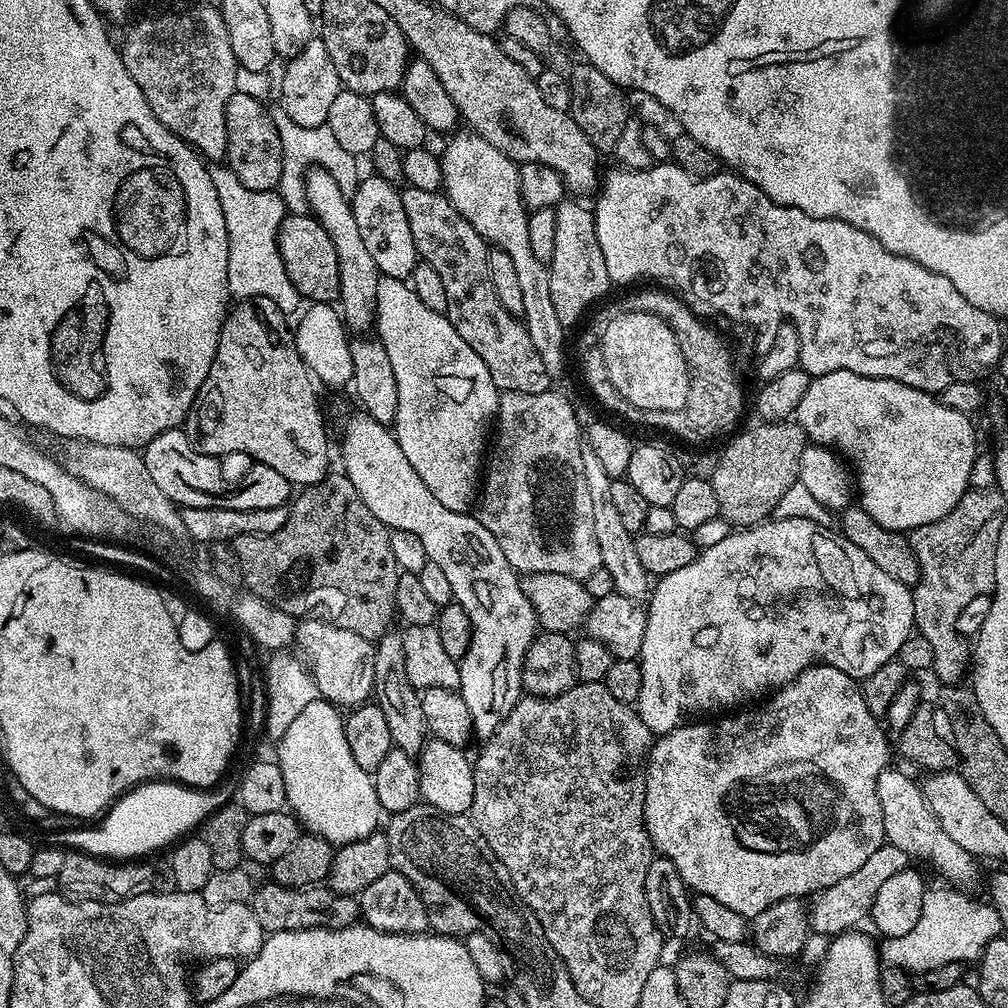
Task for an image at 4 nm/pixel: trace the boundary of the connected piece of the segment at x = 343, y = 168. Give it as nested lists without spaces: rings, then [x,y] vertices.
[[[284,122],[279,125],[279,130],[283,146],[283,168],[277,191],[289,213],[305,213],[309,209],[308,200],[305,198],[305,180],[311,167],[326,169],[343,192],[350,194],[355,191],[360,181],[357,155],[338,144],[329,126],[307,129],[291,122]]]

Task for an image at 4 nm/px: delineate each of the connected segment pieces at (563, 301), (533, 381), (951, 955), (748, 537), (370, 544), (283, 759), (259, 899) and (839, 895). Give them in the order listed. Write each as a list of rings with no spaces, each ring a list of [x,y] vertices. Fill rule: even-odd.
[[[561,202],[556,205],[556,222],[554,224],[554,254],[548,264],[548,277],[550,278],[550,298],[554,298],[554,310],[558,314],[558,322],[562,322],[564,329],[572,328],[584,316],[584,311],[595,300],[603,301],[610,289],[608,271],[606,270],[606,258],[602,258],[602,246],[598,246],[598,234],[596,233],[596,218],[591,211],[588,212],[580,204],[568,204]]]
[[[408,186],[401,191],[400,197],[402,198],[402,206],[406,210],[406,222],[410,222],[410,234],[414,234],[417,257],[423,263],[434,266],[434,270],[438,270],[438,274],[442,274],[442,283],[446,285],[446,306],[448,307],[446,315],[448,321],[454,326],[454,330],[458,330],[458,334],[462,334],[466,346],[470,346],[470,350],[474,350],[474,354],[478,354],[478,358],[482,358],[482,362],[486,362],[486,370],[490,370],[490,378],[494,378],[496,389],[500,392],[517,392],[518,394],[542,394],[549,391],[553,387],[554,377],[546,370],[546,362],[542,362],[538,350],[534,347],[534,342],[530,342],[527,326],[525,326],[521,317],[512,316],[510,310],[506,310],[506,306],[502,306],[502,302],[498,302],[498,294],[494,294],[494,286],[490,282],[490,270],[488,269],[489,245],[485,244],[484,239],[478,234],[478,230],[474,230],[474,226],[470,226],[470,222],[466,222],[466,218],[462,218],[462,214],[458,214],[458,210],[454,210],[454,206],[448,201],[448,197],[444,195],[443,191],[431,192],[430,190],[418,190]]]
[[[952,886],[944,888],[929,887],[922,898],[922,915],[918,922],[902,938],[887,938],[879,945],[878,951],[884,964],[893,964],[896,968],[902,968],[909,974],[931,970],[936,966],[946,963],[960,963],[967,965],[968,960],[979,961],[980,955],[986,950],[989,942],[997,939],[1005,931],[1002,922],[998,918],[998,910],[994,910],[991,902],[984,904],[980,900],[971,900],[965,891],[957,890]]]
[[[790,518],[789,520],[769,519],[767,522],[743,530],[733,530],[722,542],[703,549],[694,562],[682,566],[682,570],[674,570],[674,574],[666,574],[655,581],[646,601],[646,630],[642,638],[642,650],[638,657],[642,670],[642,690],[635,702],[635,709],[642,722],[657,737],[662,737],[670,730],[681,728],[693,718],[700,718],[703,712],[720,714],[725,710],[744,706],[747,700],[759,701],[767,697],[770,690],[783,688],[790,681],[802,674],[804,668],[815,664],[829,664],[846,674],[850,674],[857,682],[863,682],[878,666],[899,657],[902,642],[906,642],[910,629],[915,625],[914,602],[912,588],[898,582],[898,578],[890,578],[854,542],[850,542],[843,534],[831,532],[831,527],[815,524],[806,518]]]
[[[329,471],[328,475],[322,477],[317,484],[307,485],[301,492],[304,493],[300,497],[297,495],[291,501],[288,508],[286,526],[282,526],[282,530],[274,530],[274,534],[242,534],[238,538],[231,540],[230,552],[231,555],[236,556],[241,567],[243,587],[258,598],[270,602],[270,606],[274,606],[291,616],[308,618],[314,614],[315,619],[323,620],[336,627],[342,627],[344,630],[351,630],[354,634],[361,635],[364,639],[373,642],[379,640],[385,632],[393,627],[392,620],[394,621],[396,616],[394,589],[398,587],[398,578],[401,573],[401,568],[394,562],[394,549],[390,547],[390,529],[382,522],[378,522],[378,518],[374,518],[374,513],[371,512],[370,506],[366,506],[366,502],[362,502],[362,494],[358,494],[358,490],[354,490],[354,482],[350,482],[350,478],[345,476],[343,471]]]
[[[323,698],[316,699],[303,708],[275,745],[276,763],[282,770],[286,784],[287,807],[307,833],[320,836],[334,846],[371,836],[377,831],[378,818],[382,816],[371,773],[362,770],[362,766],[358,765],[351,754],[350,744],[346,740],[344,718],[339,713],[341,711],[335,705]]]
[[[265,882],[253,891],[250,899],[252,913],[258,918],[265,933],[297,932],[303,928],[335,930],[353,927],[361,919],[360,901],[355,896],[339,896],[327,886],[287,888],[281,884]]]
[[[886,842],[881,848],[874,850],[874,854],[870,854],[870,858],[866,858],[866,862],[859,870],[854,870],[854,874],[842,878],[842,882],[834,882],[834,886],[816,893],[811,901],[812,908],[810,904],[807,909],[809,929],[815,935],[817,932],[818,935],[824,936],[823,938],[839,936],[841,932],[855,929],[859,925],[856,923],[863,916],[865,919],[871,913],[874,897],[883,883],[891,875],[898,874],[898,870],[909,867],[909,864],[910,857],[905,852]]]

